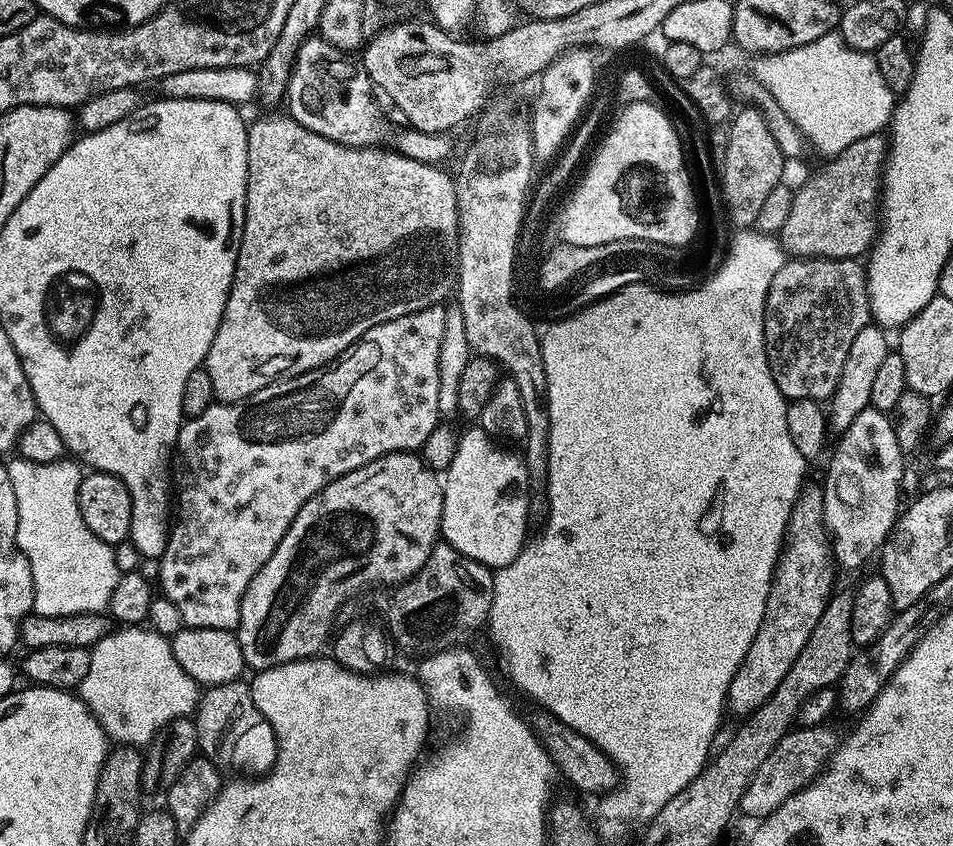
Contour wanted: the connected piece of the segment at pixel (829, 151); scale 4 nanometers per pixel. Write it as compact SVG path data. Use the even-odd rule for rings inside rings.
M839 31L826 34L806 46L776 50L771 54L761 56L764 57L760 60L760 72L758 71L759 80L764 83L766 90L770 90L770 94L774 94L774 98L778 98L778 106L782 106L782 110L786 110L786 114L798 126L798 130L804 136L805 141L807 141L811 147L813 144L818 151L825 152L825 157L834 157L842 150L846 150L846 146L850 146L850 142L858 142L858 138L866 138L867 136L883 133L885 129L889 127L892 119L892 109L894 107L894 93L890 90L890 86L886 86L886 82L882 78L882 73L878 71L878 62L876 61L875 55L870 52L859 52L850 47L845 40L842 39Z

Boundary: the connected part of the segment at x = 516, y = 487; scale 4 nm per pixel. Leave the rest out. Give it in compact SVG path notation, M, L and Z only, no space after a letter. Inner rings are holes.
M473 426L469 432L461 431L456 442L454 462L443 473L444 509L440 519L441 529L445 533L456 532L455 543L466 546L468 557L480 564L499 566L514 562L514 558L526 547L524 531L528 528L530 513L530 485L528 471L523 459L512 452L507 452L495 439L489 436L479 426Z

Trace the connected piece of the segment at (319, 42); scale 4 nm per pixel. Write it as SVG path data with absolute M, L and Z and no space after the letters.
M308 37L299 48L288 83L286 105L290 108L288 112L292 119L308 130L349 148L385 146L416 161L440 162L450 148L451 137L418 131L411 126L394 128L371 94L374 85L364 66L354 59L324 37Z

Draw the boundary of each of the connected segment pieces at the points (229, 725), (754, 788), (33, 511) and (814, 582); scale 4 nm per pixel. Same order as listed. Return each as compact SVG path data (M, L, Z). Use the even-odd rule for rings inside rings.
M243 679L226 681L225 684L213 684L205 687L196 702L194 713L196 722L196 743L199 755L205 756L215 768L231 769L234 758L234 746L238 738L253 725L262 720L258 706L254 706L251 687Z
M828 726L793 727L792 731L784 735L782 742L778 742L778 746L770 750L766 762L758 766L758 774L750 778L750 786L746 786L746 794L742 794L740 799L739 811L753 816L753 821L756 822L765 820L770 814L774 814L774 810L778 810L778 806L782 806L786 798L790 798L798 790L805 788L811 780L820 775L832 757L832 753L835 752L837 743L838 736L835 736Z
M13 458L7 461L7 465L10 486L14 486L18 506L16 544L30 562L35 615L104 612L121 573L114 562L113 545L92 536L86 522L82 522L82 510L78 510L81 465L72 458L42 462Z
M819 483L811 484L801 488L800 497L796 499L796 505L788 519L788 530L784 533L784 547L781 548L780 556L776 560L770 598L766 598L766 614L762 618L762 626L758 626L758 634L754 634L754 642L750 642L750 650L746 650L746 658L738 666L728 687L727 711L740 716L739 718L751 716L755 708L762 706L762 702L766 702L766 698L770 698L770 694L778 690L778 682L786 678L790 666L794 666L794 658L802 654L802 646L806 646L814 626L818 626L818 618L822 618L822 610L826 610L826 602L834 595L832 579L835 578L836 572L838 573L838 568L834 563L830 531L824 524L824 490Z

